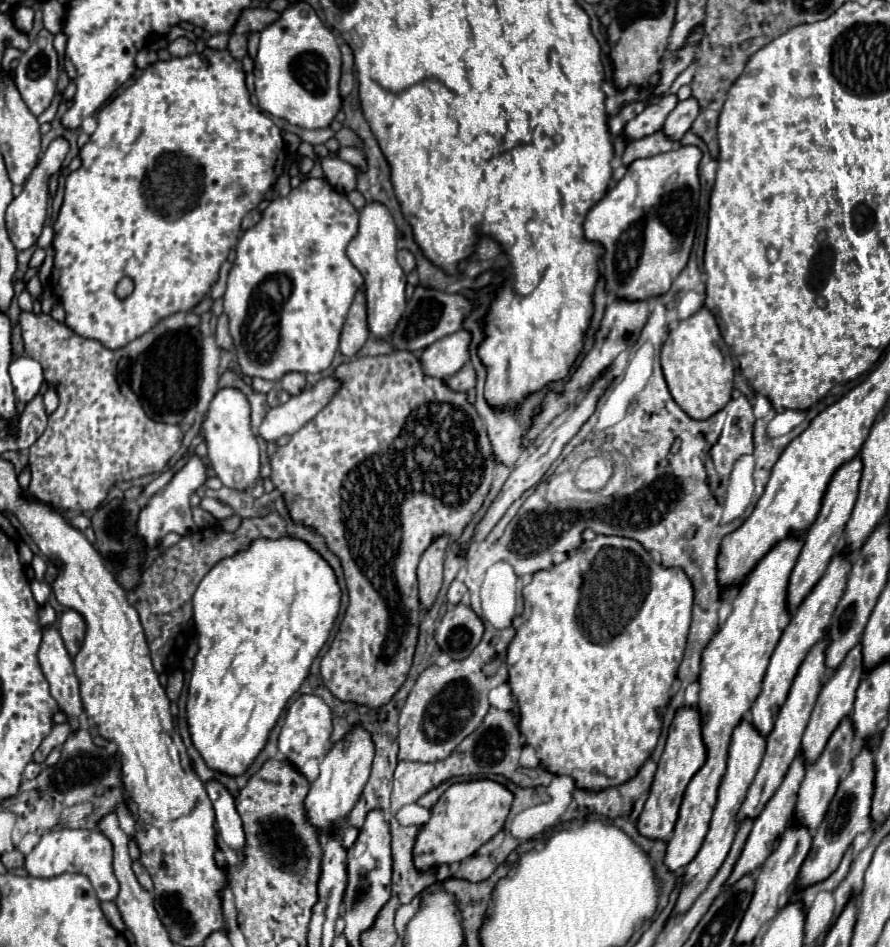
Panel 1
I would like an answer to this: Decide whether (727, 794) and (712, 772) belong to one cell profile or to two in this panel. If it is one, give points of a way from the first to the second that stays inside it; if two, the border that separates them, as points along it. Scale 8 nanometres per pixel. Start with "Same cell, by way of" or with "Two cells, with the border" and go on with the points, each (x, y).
Two cells, with the border (688, 864), (696, 857), (708, 834), (715, 804), (717, 803), (718, 789), (726, 772), (728, 749), (730, 748), (734, 729), (747, 718)

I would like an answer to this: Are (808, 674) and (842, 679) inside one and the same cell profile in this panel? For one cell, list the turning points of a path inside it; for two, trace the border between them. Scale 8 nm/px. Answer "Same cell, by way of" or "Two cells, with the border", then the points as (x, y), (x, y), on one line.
Two cells, with the border (800, 753), (804, 731), (810, 720), (816, 699), (820, 694), (820, 689), (827, 681), (828, 673)

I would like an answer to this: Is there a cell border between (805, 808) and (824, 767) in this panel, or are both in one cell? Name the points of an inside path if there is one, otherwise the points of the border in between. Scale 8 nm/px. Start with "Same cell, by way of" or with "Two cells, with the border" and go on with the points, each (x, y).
Same cell, by way of (814, 790)

